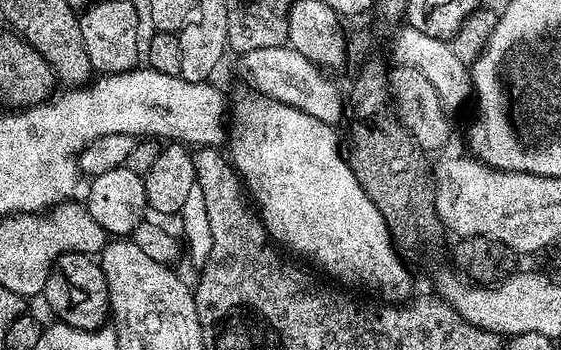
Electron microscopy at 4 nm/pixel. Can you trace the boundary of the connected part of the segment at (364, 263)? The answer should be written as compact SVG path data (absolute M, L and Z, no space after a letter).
M248 92L237 103L231 106L231 133L227 138L228 157L231 159L234 170L241 176L241 181L252 201L255 203L256 213L260 214L261 221L265 224L265 229L269 232L269 237L278 247L286 246L289 250L294 250L297 254L302 254L309 262L314 262L321 270L326 270L329 274L334 274L341 282L346 282L349 286L366 286L389 304L401 304L414 293L413 278L409 275L407 267L401 263L402 255L399 253L388 226L383 220L381 213L375 204L363 192L363 188L355 180L355 174L351 172L346 155L337 147L337 130L328 126L323 120L315 120L315 116L307 116L307 112L296 110L294 106L283 104L279 100L266 97L260 92Z

